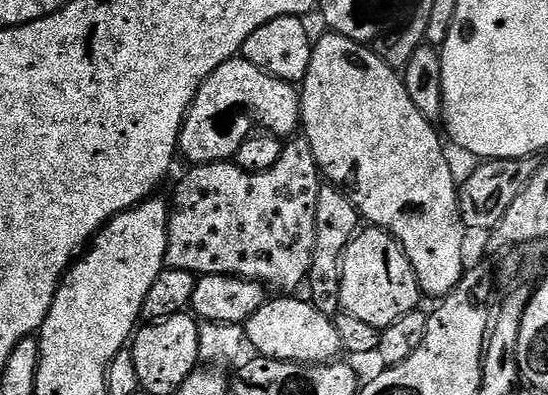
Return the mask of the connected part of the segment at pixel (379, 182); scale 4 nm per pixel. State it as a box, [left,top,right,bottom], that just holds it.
[299,31,469,298]

